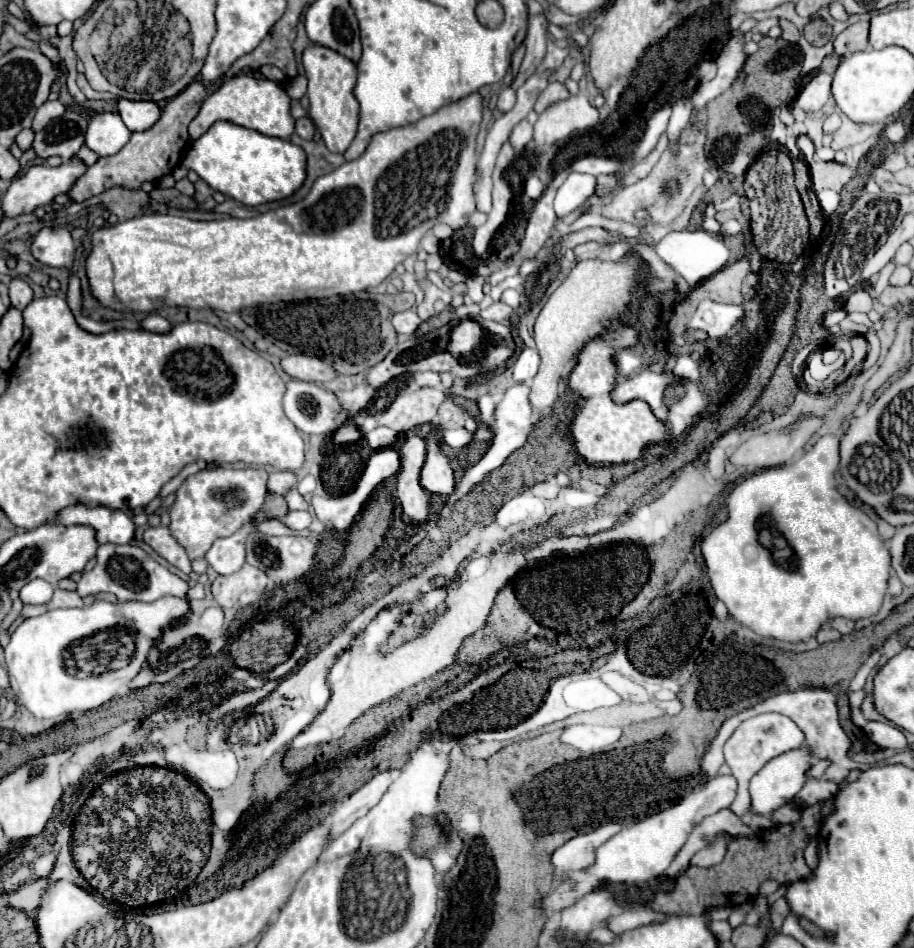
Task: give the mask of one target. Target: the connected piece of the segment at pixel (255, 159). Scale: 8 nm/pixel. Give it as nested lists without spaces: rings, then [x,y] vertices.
[[[216,121],[202,137],[192,141],[182,165],[196,171],[214,191],[220,191],[244,205],[286,199],[306,179],[306,155],[302,147],[286,139],[266,137],[230,121]]]

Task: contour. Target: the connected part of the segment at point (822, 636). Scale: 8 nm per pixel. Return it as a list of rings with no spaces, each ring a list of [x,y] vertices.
[[[822,625],[822,629],[818,631],[818,643],[828,643],[828,641],[838,641],[842,635],[838,631],[834,631],[830,625]]]

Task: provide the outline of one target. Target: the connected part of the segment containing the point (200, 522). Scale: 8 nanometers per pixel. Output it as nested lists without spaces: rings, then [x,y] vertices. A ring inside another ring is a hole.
[[[208,467],[196,475],[190,475],[176,491],[176,501],[170,509],[170,531],[182,543],[190,559],[204,557],[214,539],[230,537],[244,521],[254,519],[266,499],[264,469],[232,469],[232,467]]]

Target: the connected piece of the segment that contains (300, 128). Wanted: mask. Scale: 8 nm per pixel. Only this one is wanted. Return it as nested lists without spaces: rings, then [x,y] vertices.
[[[300,117],[296,119],[296,133],[302,137],[302,139],[312,139],[316,129],[314,129],[314,123],[308,119],[308,117]]]

